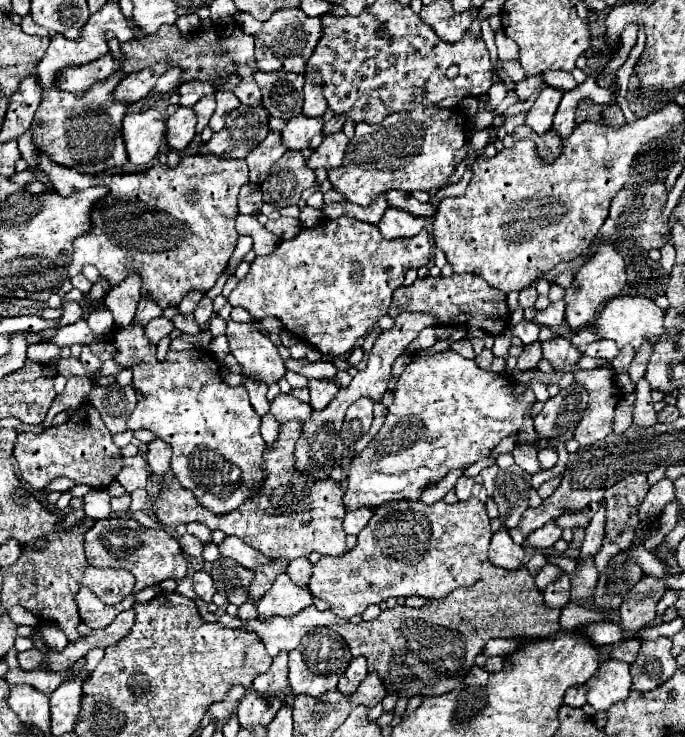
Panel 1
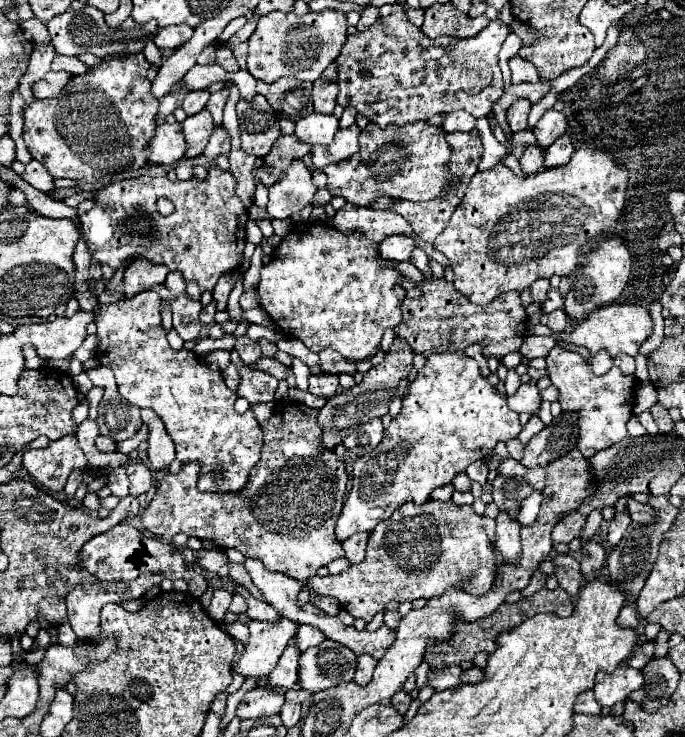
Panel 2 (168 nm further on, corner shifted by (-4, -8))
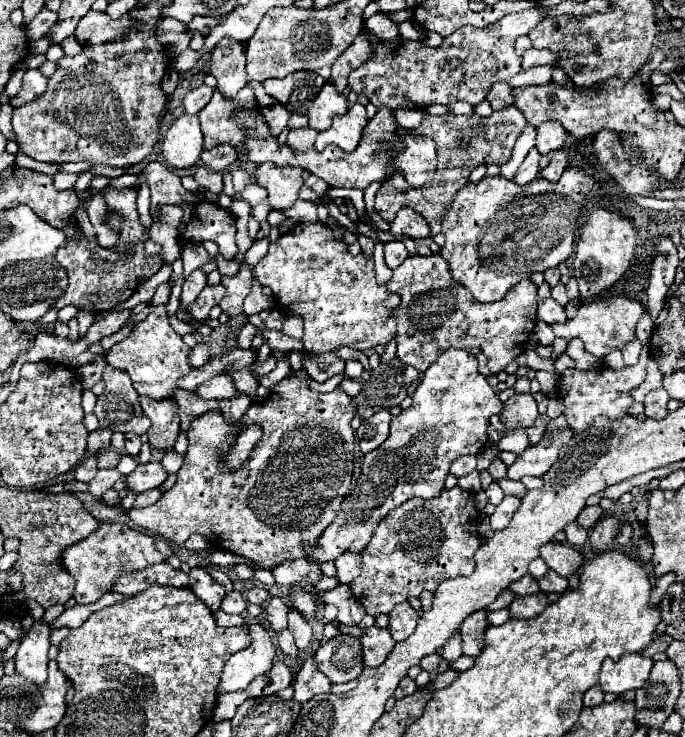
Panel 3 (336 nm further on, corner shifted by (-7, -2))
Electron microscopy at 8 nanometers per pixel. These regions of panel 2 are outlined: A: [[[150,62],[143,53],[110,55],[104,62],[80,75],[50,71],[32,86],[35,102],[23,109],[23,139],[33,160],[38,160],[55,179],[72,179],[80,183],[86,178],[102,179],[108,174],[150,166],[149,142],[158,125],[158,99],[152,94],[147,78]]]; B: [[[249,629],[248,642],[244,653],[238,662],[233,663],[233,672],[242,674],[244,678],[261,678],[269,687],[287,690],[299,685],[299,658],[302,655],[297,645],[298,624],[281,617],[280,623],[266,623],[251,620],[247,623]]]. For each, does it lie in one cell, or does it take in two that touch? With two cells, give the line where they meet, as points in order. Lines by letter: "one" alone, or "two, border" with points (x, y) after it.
A: two, border (73, 78), (56, 95), (35, 99)
B: two, border (296, 634), (285, 645), (277, 663), (267, 675), (266, 680)

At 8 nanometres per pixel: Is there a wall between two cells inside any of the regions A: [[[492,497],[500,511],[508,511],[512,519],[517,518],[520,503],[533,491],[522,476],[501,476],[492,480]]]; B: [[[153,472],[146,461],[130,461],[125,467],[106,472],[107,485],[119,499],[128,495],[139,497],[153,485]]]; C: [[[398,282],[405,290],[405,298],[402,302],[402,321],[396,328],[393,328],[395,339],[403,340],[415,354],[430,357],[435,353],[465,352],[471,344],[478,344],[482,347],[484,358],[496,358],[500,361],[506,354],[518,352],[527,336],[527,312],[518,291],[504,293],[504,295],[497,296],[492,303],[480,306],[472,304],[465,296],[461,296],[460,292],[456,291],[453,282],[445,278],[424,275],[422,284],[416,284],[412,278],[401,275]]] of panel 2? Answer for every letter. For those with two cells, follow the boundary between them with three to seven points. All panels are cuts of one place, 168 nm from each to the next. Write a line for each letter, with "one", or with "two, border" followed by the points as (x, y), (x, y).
A: one
B: two, border (125, 467), (128, 481), (129, 494)
C: one

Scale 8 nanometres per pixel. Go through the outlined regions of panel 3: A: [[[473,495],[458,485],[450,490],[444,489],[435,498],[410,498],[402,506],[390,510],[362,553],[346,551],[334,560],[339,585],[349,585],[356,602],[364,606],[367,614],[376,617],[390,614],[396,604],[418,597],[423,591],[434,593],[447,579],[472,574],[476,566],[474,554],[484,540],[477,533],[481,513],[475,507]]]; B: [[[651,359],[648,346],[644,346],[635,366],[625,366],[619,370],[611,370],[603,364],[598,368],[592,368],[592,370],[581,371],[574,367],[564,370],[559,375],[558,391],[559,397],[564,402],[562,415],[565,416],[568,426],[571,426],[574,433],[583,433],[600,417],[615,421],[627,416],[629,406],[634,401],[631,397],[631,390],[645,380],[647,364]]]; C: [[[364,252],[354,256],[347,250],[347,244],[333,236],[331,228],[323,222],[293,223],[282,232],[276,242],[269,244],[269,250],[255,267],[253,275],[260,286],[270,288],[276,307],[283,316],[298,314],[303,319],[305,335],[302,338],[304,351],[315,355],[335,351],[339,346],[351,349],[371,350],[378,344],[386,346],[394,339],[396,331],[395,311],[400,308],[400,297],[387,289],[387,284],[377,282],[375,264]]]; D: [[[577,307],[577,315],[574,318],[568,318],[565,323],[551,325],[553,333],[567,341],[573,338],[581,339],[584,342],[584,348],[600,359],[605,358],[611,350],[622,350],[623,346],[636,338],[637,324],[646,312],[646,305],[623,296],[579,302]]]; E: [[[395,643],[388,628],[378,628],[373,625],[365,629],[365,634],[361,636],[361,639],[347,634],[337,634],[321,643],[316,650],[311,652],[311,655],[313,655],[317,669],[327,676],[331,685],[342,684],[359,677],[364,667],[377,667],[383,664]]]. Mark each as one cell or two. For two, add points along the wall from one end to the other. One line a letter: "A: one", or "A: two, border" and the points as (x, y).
A: two, border (362, 553), (360, 572), (349, 584)
B: one
C: one
D: one
E: two, border (360, 639), (362, 664), (364, 666)

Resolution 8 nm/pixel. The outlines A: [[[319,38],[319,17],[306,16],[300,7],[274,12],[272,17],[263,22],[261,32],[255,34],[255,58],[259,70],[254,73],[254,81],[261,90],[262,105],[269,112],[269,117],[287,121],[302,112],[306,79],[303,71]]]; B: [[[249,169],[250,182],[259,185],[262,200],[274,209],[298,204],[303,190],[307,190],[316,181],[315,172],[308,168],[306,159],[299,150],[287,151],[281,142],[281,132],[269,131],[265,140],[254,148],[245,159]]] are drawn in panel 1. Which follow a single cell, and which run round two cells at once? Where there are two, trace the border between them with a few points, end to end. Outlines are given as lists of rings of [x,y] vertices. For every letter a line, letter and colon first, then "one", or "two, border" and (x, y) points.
A: two, border (259, 69), (264, 71), (281, 70), (302, 73)
B: two, border (287, 151), (269, 168), (266, 177), (259, 185)

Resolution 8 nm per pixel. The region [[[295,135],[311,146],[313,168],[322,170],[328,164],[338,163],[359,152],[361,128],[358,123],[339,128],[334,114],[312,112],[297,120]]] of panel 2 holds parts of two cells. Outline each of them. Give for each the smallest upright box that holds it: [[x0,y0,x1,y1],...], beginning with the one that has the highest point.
[[295,112,339,147],[311,123,361,170]]

